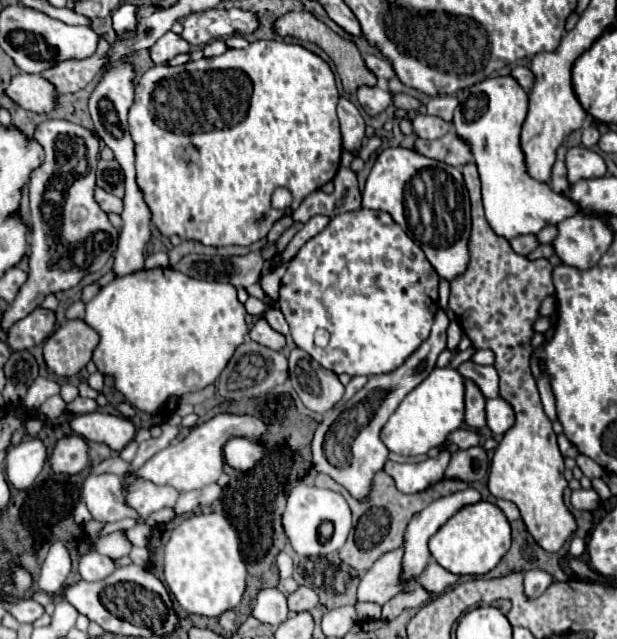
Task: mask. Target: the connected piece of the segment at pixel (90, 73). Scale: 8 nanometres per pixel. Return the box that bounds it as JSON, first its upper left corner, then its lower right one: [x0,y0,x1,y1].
[42,39,110,93]

